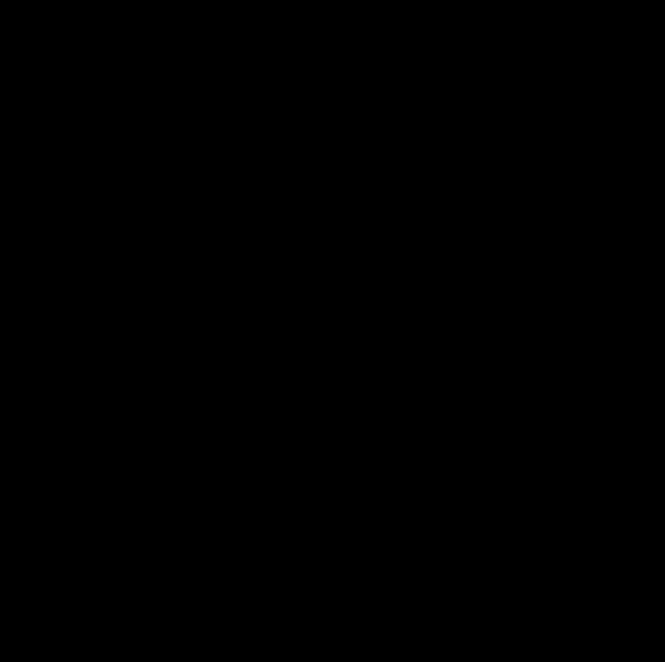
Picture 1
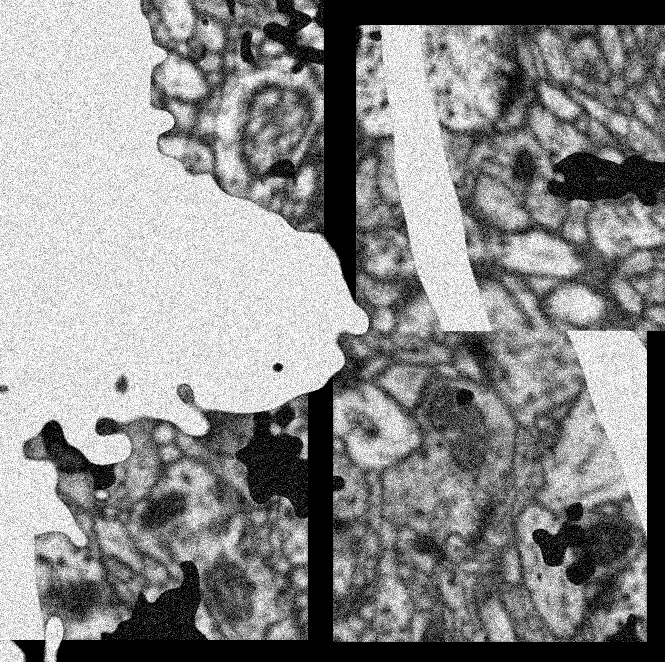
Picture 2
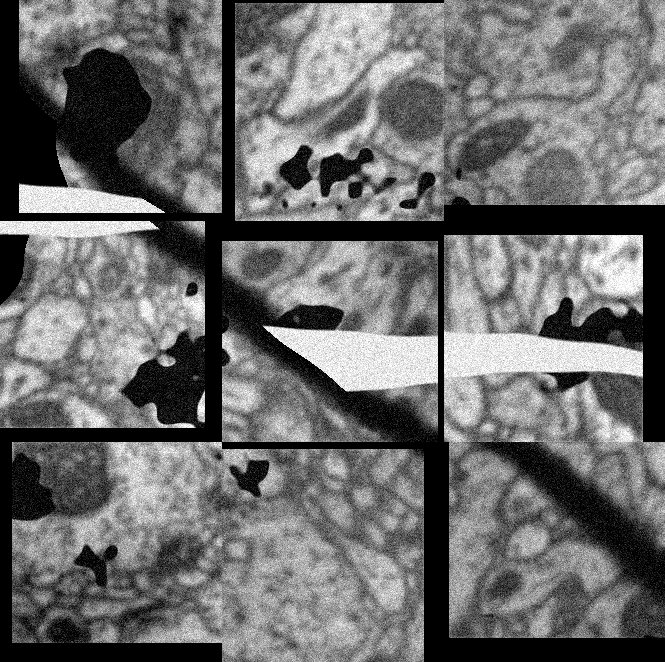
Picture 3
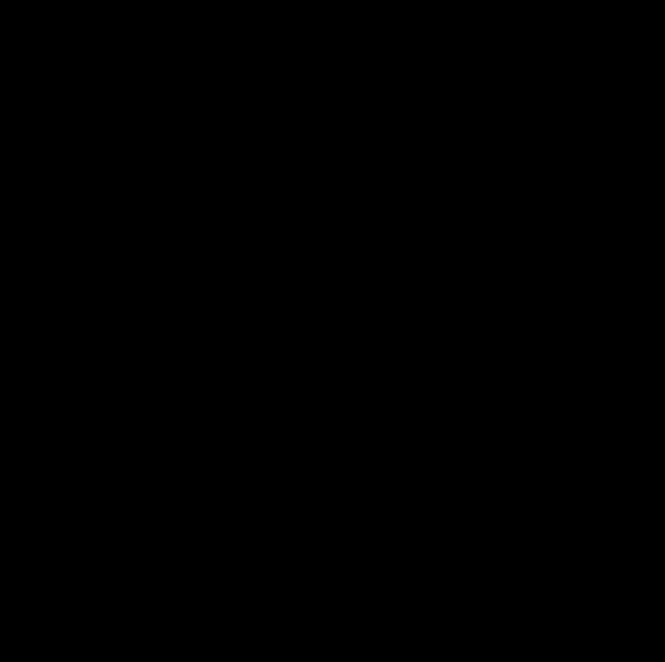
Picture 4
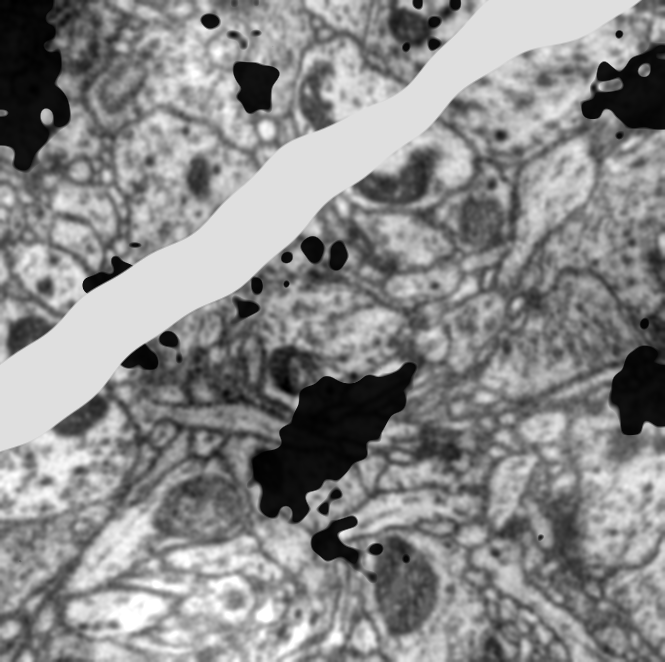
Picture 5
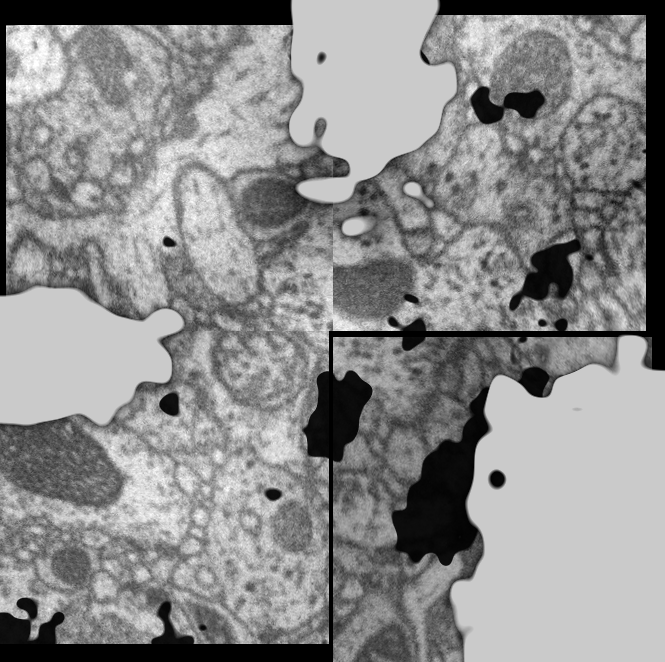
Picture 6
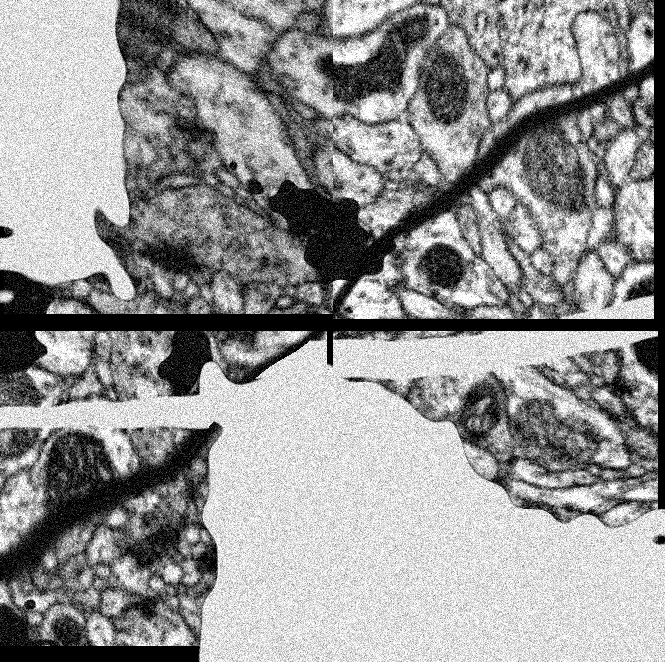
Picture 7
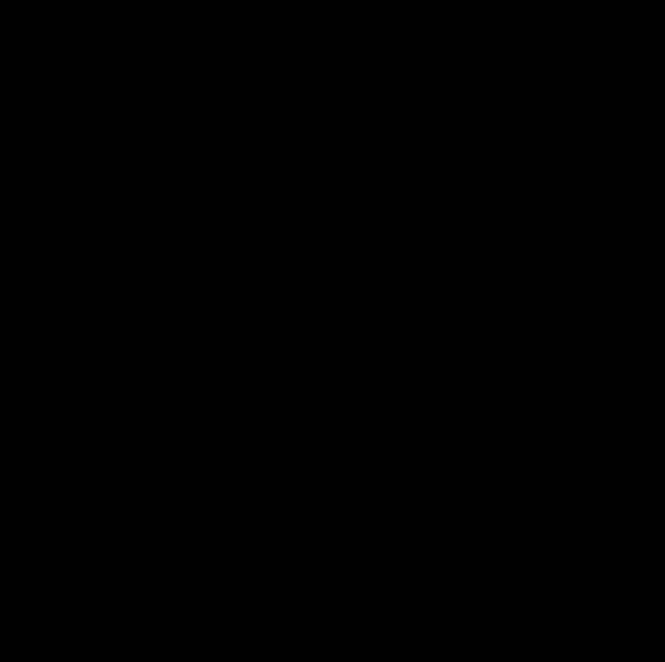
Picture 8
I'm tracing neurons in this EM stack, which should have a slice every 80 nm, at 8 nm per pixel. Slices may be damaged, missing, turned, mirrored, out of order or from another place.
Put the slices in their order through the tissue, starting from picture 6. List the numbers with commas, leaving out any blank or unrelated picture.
6, 2, 3, 7, 5

